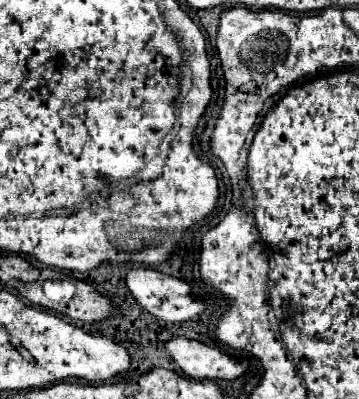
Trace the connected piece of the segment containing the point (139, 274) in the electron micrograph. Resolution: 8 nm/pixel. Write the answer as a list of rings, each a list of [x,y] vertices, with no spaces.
[[[130,269],[128,277],[126,277],[126,285],[142,309],[146,309],[148,313],[152,313],[154,317],[158,317],[166,323],[182,323],[182,321],[192,319],[194,315],[204,311],[204,303],[192,295],[192,289],[186,281],[182,281],[178,277],[164,275],[160,271]]]

